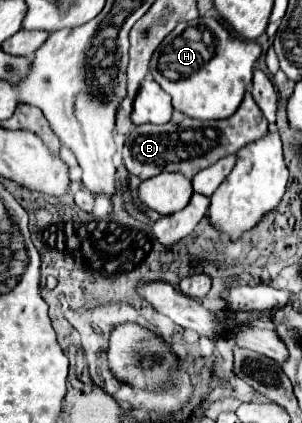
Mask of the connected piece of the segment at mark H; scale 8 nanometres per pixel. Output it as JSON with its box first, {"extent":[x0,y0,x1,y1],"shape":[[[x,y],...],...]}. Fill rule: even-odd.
{"extent":[149,16,259,120],"shape":[[[203,16],[177,24],[153,52],[149,70],[153,80],[173,98],[175,110],[189,118],[223,120],[239,108],[259,56],[259,44],[233,38],[219,20]]]}

